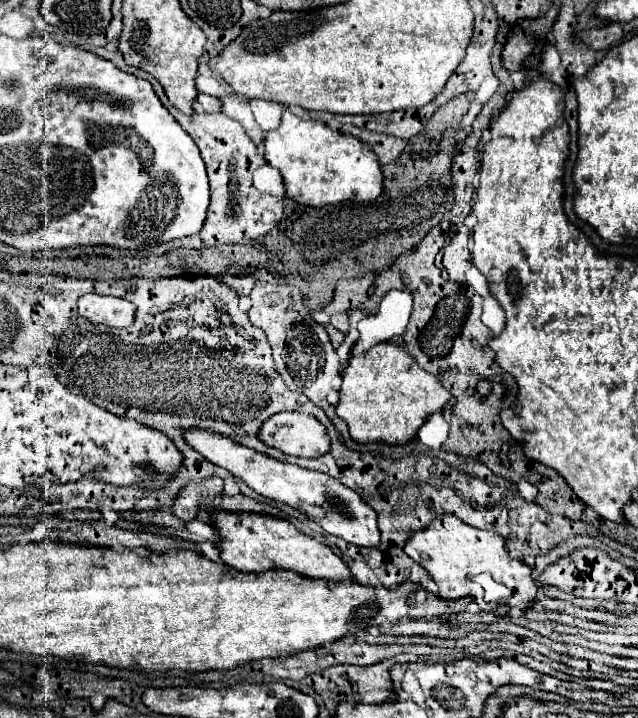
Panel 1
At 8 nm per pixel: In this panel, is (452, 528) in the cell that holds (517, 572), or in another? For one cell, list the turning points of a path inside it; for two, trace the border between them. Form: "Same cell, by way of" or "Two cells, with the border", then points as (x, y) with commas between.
Same cell, by way of (492, 558), (463, 540)

